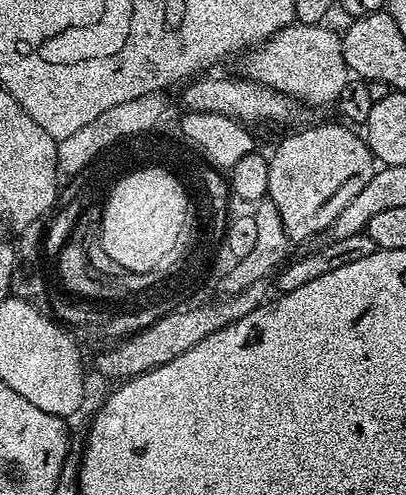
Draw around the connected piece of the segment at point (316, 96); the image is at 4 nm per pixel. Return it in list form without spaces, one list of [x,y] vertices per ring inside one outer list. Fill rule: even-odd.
[[[292,24],[281,28],[258,46],[251,47],[242,55],[241,61],[246,77],[260,82],[277,92],[287,94],[299,104],[308,102],[311,106],[329,107],[345,88],[349,71],[343,55],[343,39],[336,30],[320,24],[300,26]]]

